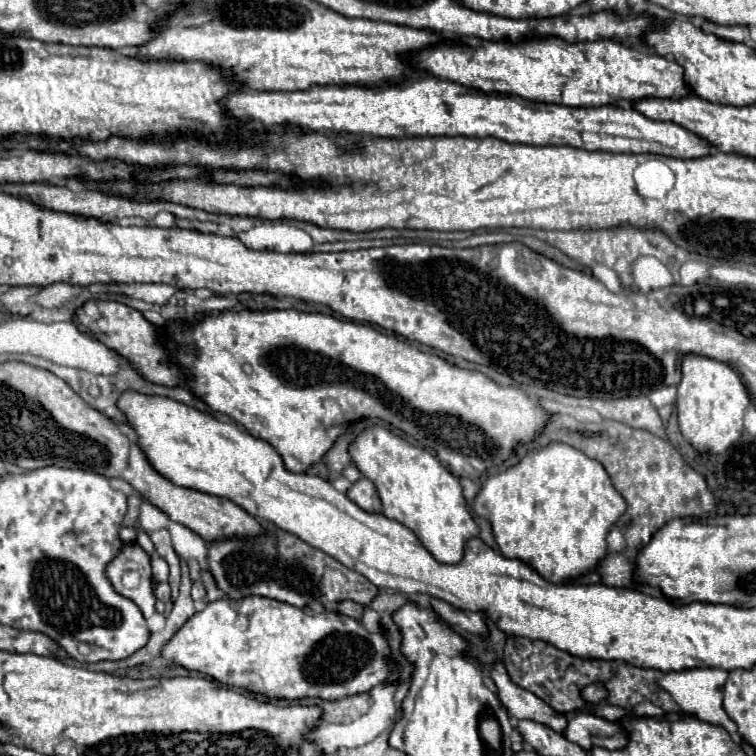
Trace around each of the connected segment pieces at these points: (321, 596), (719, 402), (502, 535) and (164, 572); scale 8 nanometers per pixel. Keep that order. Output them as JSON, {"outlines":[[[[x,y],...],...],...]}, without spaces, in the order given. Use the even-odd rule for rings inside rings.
{"outlines":[[[[264,523],[262,535],[216,539],[210,541],[206,549],[206,569],[212,573],[218,589],[222,589],[234,601],[250,595],[260,595],[290,603],[294,607],[308,607],[314,601],[326,607],[346,599],[370,605],[378,593],[378,587],[360,573],[340,565],[324,551],[310,547],[302,539],[292,537],[292,533],[286,533],[272,523]]],[[[686,355],[682,359],[682,381],[678,385],[678,425],[682,437],[698,451],[720,455],[732,447],[744,431],[744,411],[750,405],[748,391],[738,373],[716,359]]],[[[552,441],[536,451],[528,451],[520,463],[490,475],[474,499],[474,513],[492,523],[502,555],[524,561],[552,583],[562,583],[566,577],[576,577],[596,567],[596,563],[606,555],[606,533],[624,509],[626,501],[612,485],[600,461],[590,459],[580,449],[558,441]]],[[[152,557],[152,577],[154,583],[164,583],[168,581],[168,563],[162,557]]]]}

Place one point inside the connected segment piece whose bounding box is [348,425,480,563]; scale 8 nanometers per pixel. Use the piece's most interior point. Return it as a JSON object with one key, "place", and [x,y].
{"place":[415,488]}

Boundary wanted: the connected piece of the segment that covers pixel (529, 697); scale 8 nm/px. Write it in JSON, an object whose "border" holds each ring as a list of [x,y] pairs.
{"border":[[[496,661],[490,669],[490,675],[498,687],[498,697],[502,705],[508,709],[510,717],[516,719],[532,719],[542,725],[548,725],[550,729],[562,733],[566,725],[566,717],[562,713],[556,713],[550,705],[544,705],[534,693],[528,693],[526,689],[520,689],[506,673],[506,667],[502,661]]]}

